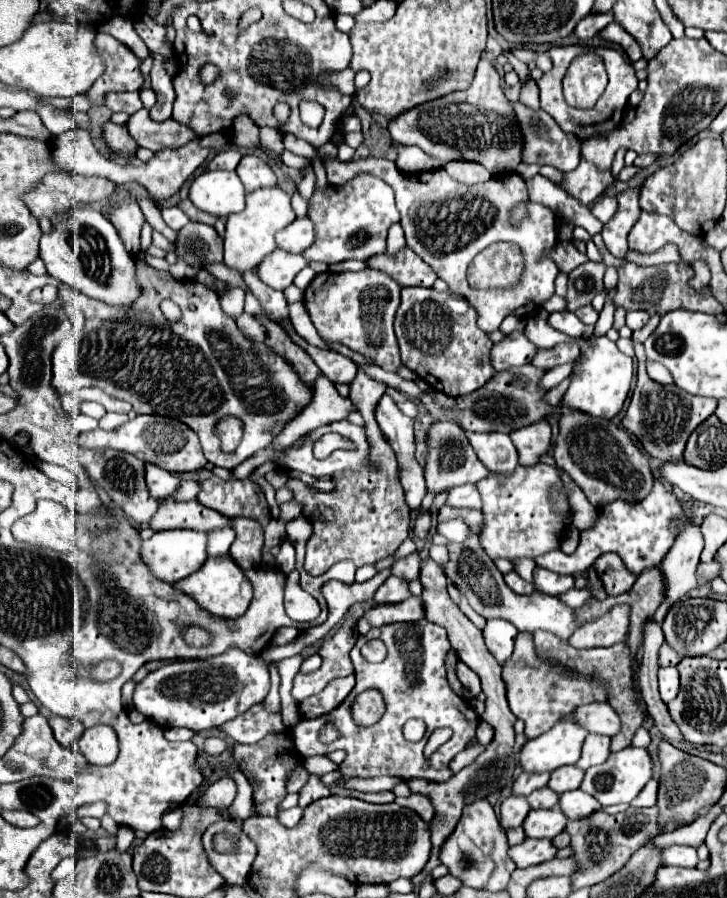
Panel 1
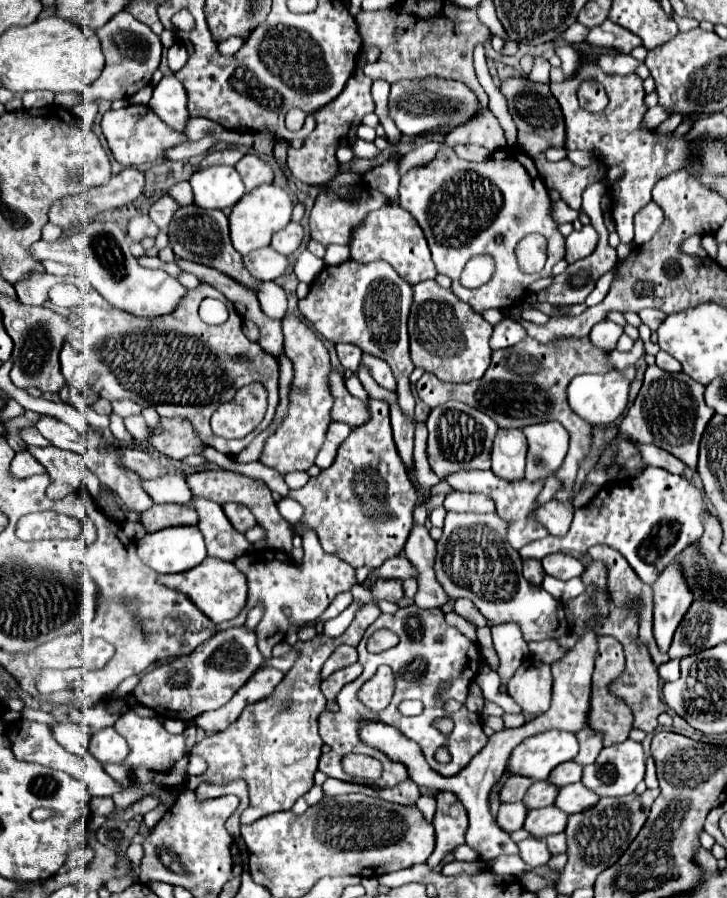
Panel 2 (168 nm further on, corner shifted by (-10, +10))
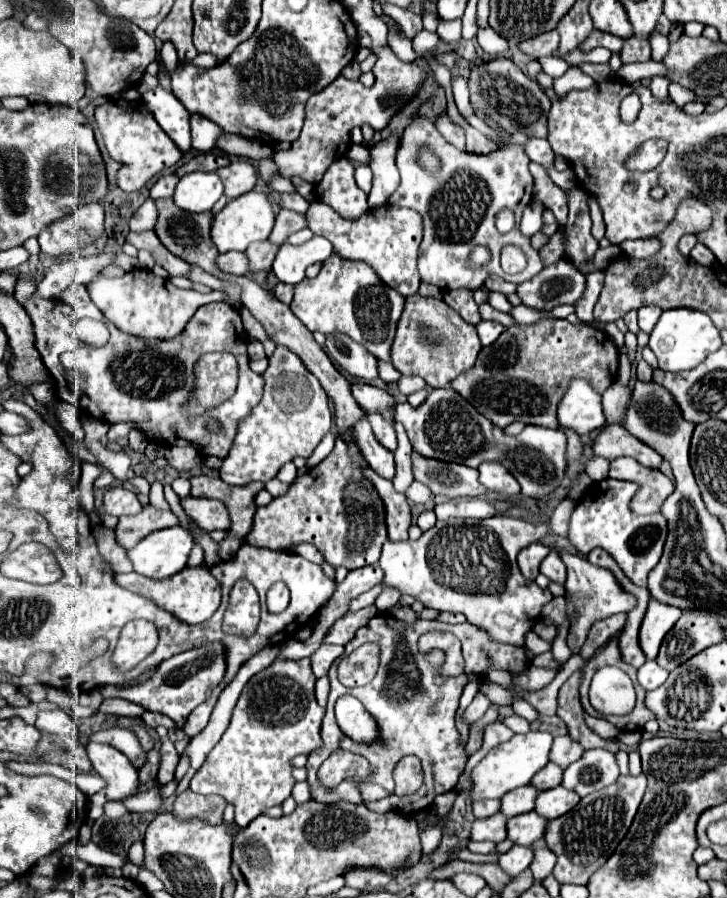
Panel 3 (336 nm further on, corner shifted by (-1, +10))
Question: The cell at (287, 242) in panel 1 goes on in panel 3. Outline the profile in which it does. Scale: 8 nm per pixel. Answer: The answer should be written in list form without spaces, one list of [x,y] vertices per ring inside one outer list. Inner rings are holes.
[[[254,241],[246,253],[250,257],[250,267],[252,271],[260,271],[260,269],[270,269],[272,267],[272,261],[278,253],[280,245],[274,245],[272,241]]]

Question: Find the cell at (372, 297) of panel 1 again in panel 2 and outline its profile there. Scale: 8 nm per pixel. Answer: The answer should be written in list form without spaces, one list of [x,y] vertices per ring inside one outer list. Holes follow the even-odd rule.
[[[353,259],[325,267],[313,281],[309,295],[299,301],[301,315],[313,323],[317,333],[333,343],[357,345],[363,353],[371,353],[391,365],[397,379],[399,407],[405,417],[415,419],[415,399],[411,395],[409,375],[413,363],[409,357],[409,335],[407,317],[413,303],[413,289],[403,281],[391,265],[385,261],[357,263]]]

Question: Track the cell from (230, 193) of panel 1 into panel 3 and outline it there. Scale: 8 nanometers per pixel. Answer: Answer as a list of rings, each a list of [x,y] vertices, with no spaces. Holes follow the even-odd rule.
[[[216,171],[210,173],[188,173],[184,175],[174,191],[174,203],[190,213],[210,211],[212,205],[224,195],[224,185]]]

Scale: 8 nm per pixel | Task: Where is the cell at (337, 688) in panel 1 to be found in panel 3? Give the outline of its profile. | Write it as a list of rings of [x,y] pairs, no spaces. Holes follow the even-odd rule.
[[[320,677],[316,681],[316,699],[318,699],[320,707],[326,707],[328,693],[330,693],[330,681],[328,681],[328,677]]]

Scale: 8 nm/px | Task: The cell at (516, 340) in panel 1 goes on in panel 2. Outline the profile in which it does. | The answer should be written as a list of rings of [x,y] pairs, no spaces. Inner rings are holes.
[[[503,319],[503,321],[499,321],[499,323],[493,327],[493,335],[491,335],[491,349],[493,349],[493,351],[497,351],[497,349],[511,347],[511,345],[519,343],[523,337],[527,337],[527,333],[525,333],[525,329],[523,329],[517,321]]]

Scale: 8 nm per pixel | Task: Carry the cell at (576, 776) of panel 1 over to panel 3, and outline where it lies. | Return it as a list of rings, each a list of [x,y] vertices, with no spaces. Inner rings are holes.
[[[548,763],[544,769],[540,769],[536,775],[534,775],[534,781],[530,781],[538,791],[546,791],[546,789],[552,789],[552,787],[558,787],[562,783],[562,769],[558,769],[558,765],[554,763]]]

